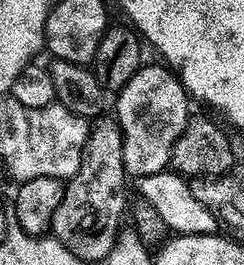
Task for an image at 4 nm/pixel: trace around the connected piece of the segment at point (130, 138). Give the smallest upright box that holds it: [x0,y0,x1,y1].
[114,62,190,177]

